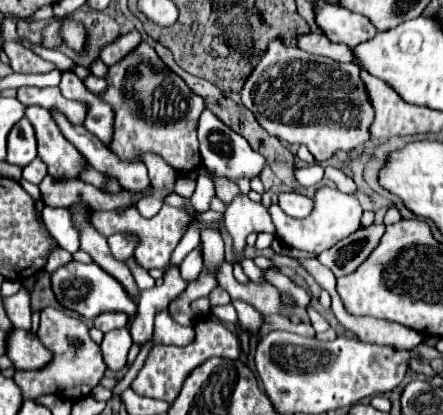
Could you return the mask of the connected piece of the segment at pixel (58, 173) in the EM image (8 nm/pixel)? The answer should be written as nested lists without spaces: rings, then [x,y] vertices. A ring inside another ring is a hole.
[[[27,106],[25,118],[35,128],[39,158],[47,164],[49,174],[55,178],[77,178],[85,158],[63,138],[57,124],[51,120],[49,110]]]

